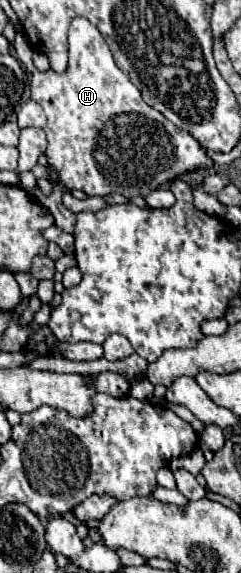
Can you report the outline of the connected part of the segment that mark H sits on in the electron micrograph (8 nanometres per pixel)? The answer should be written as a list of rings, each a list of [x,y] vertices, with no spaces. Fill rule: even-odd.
[[[78,16],[70,22],[68,70],[64,74],[56,74],[54,70],[38,72],[28,56],[18,54],[18,58],[28,66],[32,100],[42,106],[48,118],[48,124],[44,128],[48,136],[48,164],[58,170],[60,180],[70,190],[78,188],[88,196],[104,196],[110,192],[118,192],[122,196],[146,196],[182,172],[212,166],[212,160],[202,152],[194,136],[190,136],[186,130],[180,130],[176,124],[166,120],[158,110],[142,100],[138,88],[116,66],[104,36],[98,32],[98,28],[94,28],[94,24],[90,24],[90,20]]]

